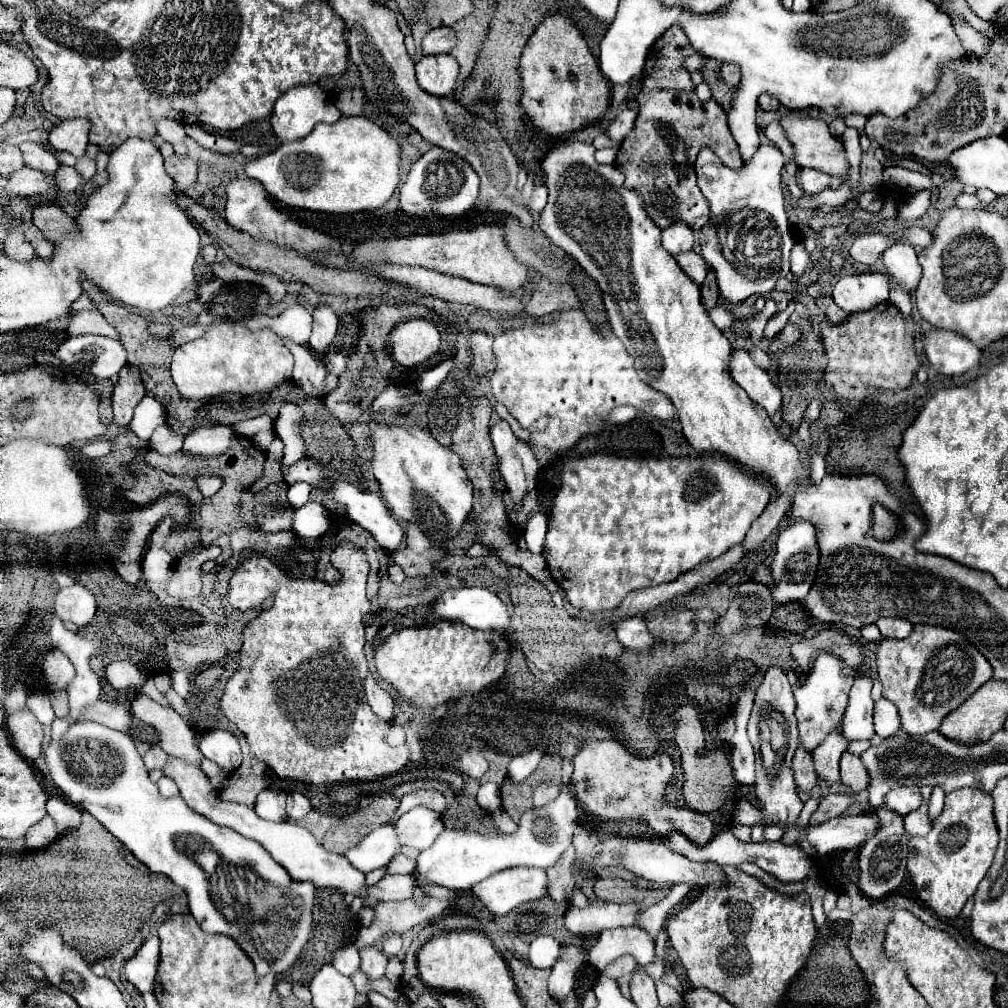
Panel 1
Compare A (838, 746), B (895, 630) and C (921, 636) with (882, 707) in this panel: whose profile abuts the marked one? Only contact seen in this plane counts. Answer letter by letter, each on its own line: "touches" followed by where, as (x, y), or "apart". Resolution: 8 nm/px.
A: apart
B: apart
C: touches (897, 710)

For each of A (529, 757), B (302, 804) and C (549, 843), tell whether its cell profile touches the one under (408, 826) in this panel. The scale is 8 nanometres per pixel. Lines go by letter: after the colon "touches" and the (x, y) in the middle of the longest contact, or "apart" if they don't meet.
A: apart
B: apart
C: touches (434, 840)

